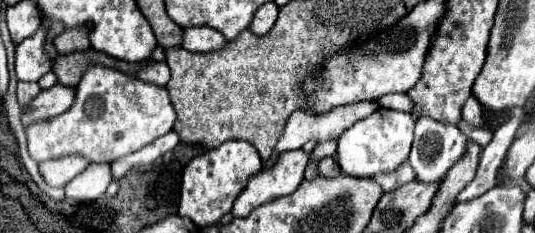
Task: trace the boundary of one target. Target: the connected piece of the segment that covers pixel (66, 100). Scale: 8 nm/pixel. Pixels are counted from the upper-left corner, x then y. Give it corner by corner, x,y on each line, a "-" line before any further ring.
56,83
48,91
40,91
32,99
28,109
22,113
24,127
28,127
28,123
32,123
32,121
48,119
48,117
54,117
54,115
60,115
60,113
68,111
72,107
74,99
76,99
76,89
60,85
60,83

